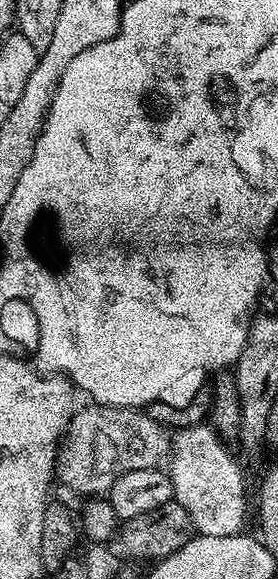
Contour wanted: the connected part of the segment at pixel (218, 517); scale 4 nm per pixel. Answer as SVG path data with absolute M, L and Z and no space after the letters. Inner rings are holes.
M209 424L186 427L170 439L166 472L172 481L173 500L188 510L195 530L204 536L239 534L245 528L243 525L248 513L248 505L242 495L242 469L220 442L221 436Z

